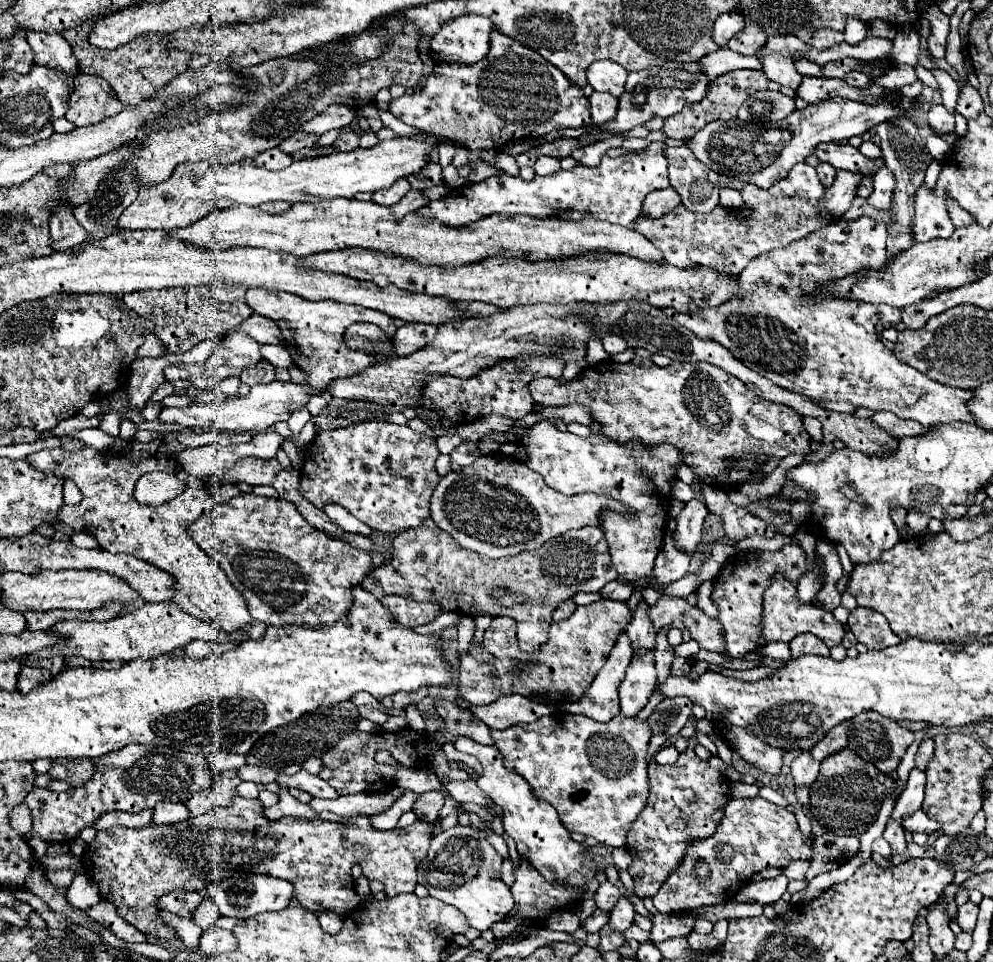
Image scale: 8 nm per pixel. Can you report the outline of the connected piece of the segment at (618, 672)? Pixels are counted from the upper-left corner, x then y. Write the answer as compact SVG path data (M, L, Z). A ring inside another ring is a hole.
M621 631L611 655L607 657L603 669L597 673L593 683L587 687L585 695L581 695L577 701L565 701L561 703L561 709L567 713L581 713L595 721L609 721L619 713L619 697L617 687L623 681L623 671L627 669L627 663L631 661L633 649L627 631Z

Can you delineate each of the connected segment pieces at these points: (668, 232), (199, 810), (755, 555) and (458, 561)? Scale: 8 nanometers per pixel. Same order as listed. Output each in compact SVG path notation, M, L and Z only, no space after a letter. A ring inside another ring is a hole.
M797 163L785 179L779 179L769 189L761 189L753 183L747 183L741 189L743 207L739 211L717 205L711 213L693 213L687 207L679 205L671 213L657 217L657 219L641 213L635 219L633 229L643 233L663 253L663 259L667 263L673 263L679 267L709 265L721 273L737 275L757 255L769 253L777 247L785 247L787 243L807 237L809 233L831 223L853 221L863 215L869 215L871 219L879 219L887 227L893 225L891 209L871 207L867 199L863 197L855 197L849 211L843 217L833 217L827 211L819 211L819 201L823 199L823 193L825 193L825 187L817 177L815 167Z
M199 791L195 793L185 805L191 813L191 817L197 817L197 815L203 815L207 813L209 809L217 807L217 805L229 805L231 799L235 797L235 791L229 791L227 797L223 797L225 793L215 793L215 791Z
M785 545L777 553L771 551L749 551L735 553L721 569L721 573L713 581L711 599L719 607L719 621L725 629L727 651L733 657L743 657L751 651L759 651L765 643L759 639L759 619L761 619L761 603L763 593L771 585L775 575L783 575L791 583L797 583L799 577L809 569L809 561L805 551L799 545Z
M425 519L419 527L401 531L393 539L391 561L371 571L371 575L361 581L361 587L379 601L389 595L399 595L417 603L441 605L441 613L455 611L473 619L483 615L509 615L517 621L519 647L525 653L539 653L547 641L555 607L579 591L601 591L603 585L617 579L617 575L603 531L595 525L557 535L535 551L491 559L459 547L451 535L435 527L433 519ZM505 595L519 595L525 603L503 607L499 599Z

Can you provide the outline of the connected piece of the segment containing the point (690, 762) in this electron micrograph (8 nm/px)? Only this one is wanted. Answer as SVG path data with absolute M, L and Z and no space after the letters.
M695 733L689 739L687 751L681 753L673 765L659 765L655 761L649 763L649 799L645 809L631 825L625 845L633 855L629 873L635 881L637 897L653 897L661 889L665 875L675 871L675 867L681 863L685 845L691 839L715 833L717 821L713 821L711 813L727 803L729 781L721 777L719 771L709 767L709 763L695 757L693 743L697 743Z

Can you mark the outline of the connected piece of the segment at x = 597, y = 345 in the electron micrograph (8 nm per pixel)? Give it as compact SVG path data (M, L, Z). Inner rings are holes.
M593 331L593 347L587 347L587 365L597 365L607 359L607 353L601 345L601 339L597 339L597 333Z

